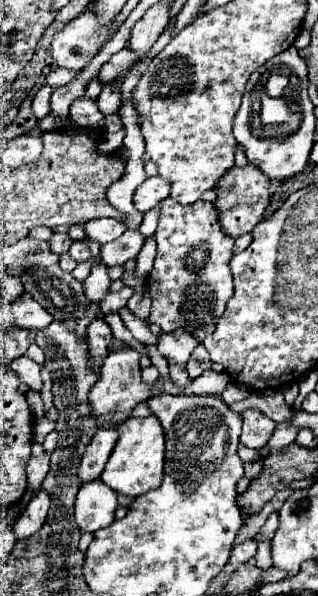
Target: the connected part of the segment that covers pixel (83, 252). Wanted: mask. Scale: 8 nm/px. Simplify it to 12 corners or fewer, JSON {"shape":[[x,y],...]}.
{"shape":[[88,239],[72,241],[68,255],[92,261]]}

